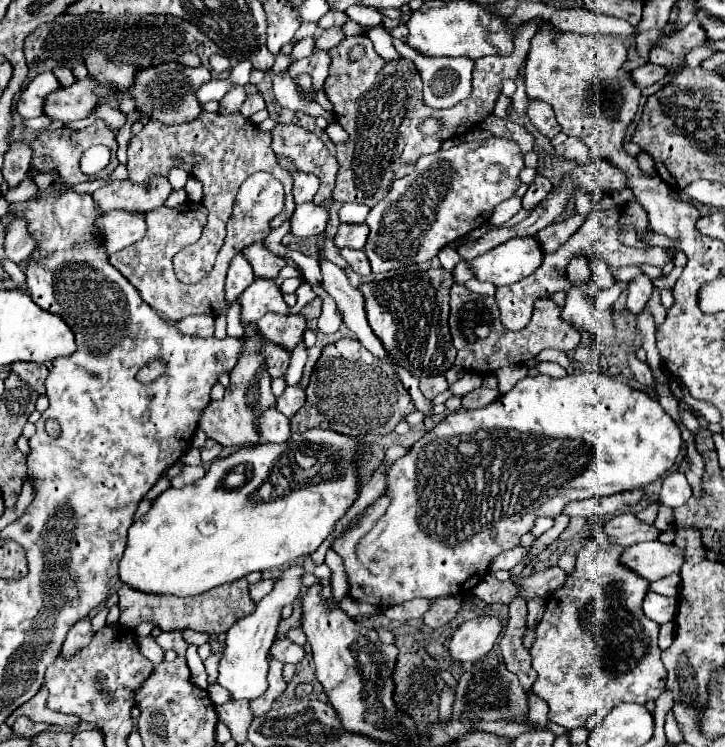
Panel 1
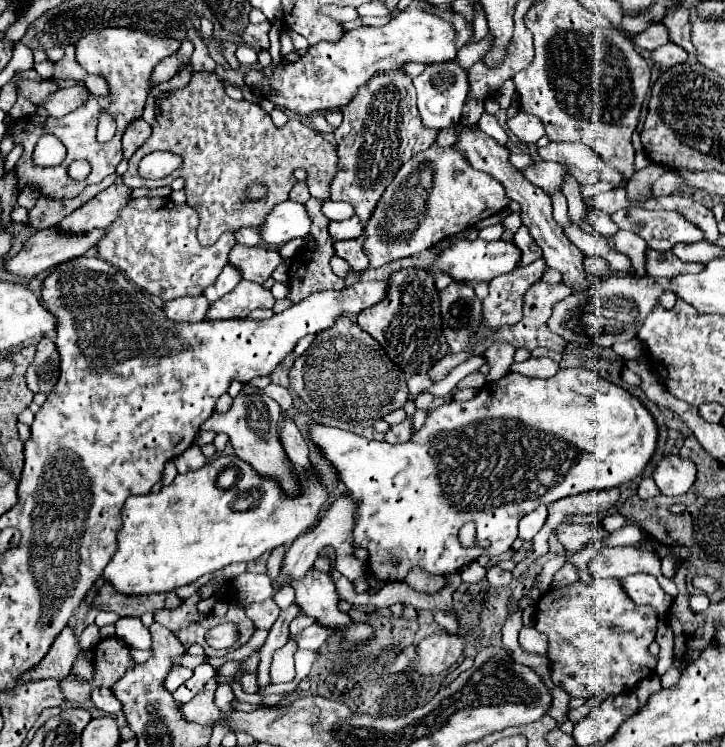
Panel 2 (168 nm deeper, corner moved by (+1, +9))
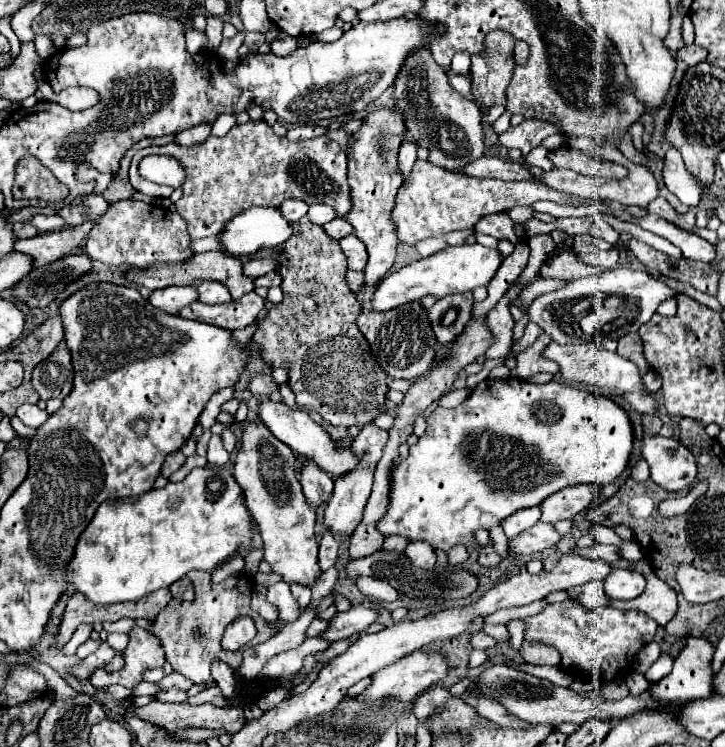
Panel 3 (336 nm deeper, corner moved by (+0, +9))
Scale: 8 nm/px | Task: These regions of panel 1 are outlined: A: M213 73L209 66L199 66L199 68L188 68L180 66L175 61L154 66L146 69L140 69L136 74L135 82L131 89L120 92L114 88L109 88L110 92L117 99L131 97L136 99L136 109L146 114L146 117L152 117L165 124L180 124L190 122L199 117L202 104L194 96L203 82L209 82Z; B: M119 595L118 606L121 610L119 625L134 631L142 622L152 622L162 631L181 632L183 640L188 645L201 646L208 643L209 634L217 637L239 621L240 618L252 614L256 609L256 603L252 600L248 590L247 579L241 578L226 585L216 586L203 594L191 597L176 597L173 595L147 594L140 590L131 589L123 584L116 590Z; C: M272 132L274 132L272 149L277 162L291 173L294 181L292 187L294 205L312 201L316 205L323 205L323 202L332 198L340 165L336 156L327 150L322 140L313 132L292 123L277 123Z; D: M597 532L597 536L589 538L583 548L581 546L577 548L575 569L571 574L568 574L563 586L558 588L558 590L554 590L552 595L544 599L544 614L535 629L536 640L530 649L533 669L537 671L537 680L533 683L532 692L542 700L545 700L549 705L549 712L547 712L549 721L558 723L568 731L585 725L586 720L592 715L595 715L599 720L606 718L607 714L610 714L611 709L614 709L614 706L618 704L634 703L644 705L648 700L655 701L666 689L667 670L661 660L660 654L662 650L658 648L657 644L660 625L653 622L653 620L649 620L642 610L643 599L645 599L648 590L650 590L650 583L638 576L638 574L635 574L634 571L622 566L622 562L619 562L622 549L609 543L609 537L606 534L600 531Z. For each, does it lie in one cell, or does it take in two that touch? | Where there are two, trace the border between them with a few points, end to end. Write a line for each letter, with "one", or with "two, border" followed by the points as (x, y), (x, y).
A: one
B: two, border (180, 631), (190, 627), (195, 630), (202, 630), (208, 634)
C: two, border (276, 155), (288, 157), (298, 171), (312, 173), (318, 179), (319, 185), (313, 200)
D: one

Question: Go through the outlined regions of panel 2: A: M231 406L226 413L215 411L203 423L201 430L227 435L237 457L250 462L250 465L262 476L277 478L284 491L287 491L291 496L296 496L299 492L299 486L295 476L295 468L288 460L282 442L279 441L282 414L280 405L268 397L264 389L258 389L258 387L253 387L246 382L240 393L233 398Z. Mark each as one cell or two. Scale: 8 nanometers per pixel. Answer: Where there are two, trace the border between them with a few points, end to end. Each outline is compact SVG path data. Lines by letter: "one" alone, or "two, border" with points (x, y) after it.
A: one

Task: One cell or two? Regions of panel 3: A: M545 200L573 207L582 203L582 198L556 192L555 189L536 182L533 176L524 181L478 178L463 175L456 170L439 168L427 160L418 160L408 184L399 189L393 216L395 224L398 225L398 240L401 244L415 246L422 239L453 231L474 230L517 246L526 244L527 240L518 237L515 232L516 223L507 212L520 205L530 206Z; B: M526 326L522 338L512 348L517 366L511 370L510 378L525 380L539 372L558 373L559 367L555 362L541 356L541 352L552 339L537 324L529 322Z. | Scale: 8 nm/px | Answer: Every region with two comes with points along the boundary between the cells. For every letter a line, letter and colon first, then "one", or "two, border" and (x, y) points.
A: two, border (506, 212), (492, 213), (484, 216), (474, 229)
B: two, border (543, 334), (527, 345), (516, 356)

